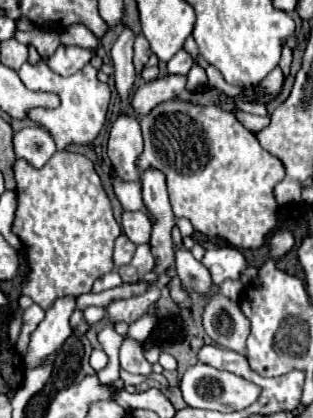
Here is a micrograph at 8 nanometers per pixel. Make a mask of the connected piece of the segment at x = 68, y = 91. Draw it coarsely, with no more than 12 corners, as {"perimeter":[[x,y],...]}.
{"perimeter":[[45,59],[17,71],[27,89],[59,95],[55,111],[29,119],[47,127],[57,149],[93,143],[111,89],[85,65],[53,73]]}

